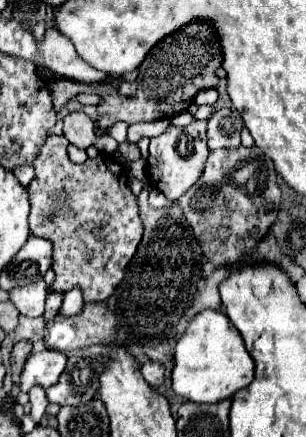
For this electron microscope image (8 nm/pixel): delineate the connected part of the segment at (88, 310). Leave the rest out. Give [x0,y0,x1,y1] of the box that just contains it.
[44,158,204,354]

